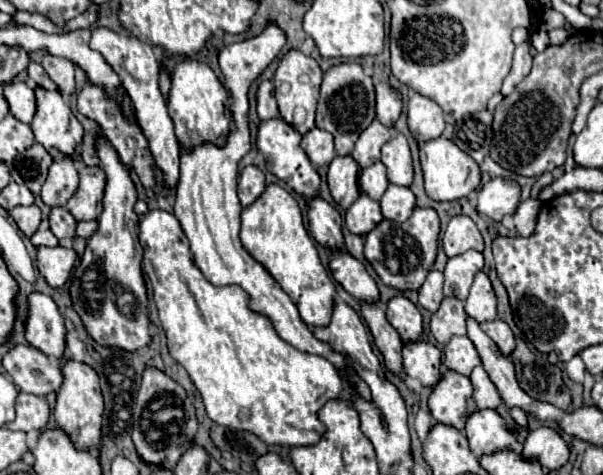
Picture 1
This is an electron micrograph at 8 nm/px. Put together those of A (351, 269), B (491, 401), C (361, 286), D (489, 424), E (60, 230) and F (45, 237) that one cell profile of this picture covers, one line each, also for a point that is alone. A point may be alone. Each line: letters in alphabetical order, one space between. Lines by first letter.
A C
B
D
E
F

